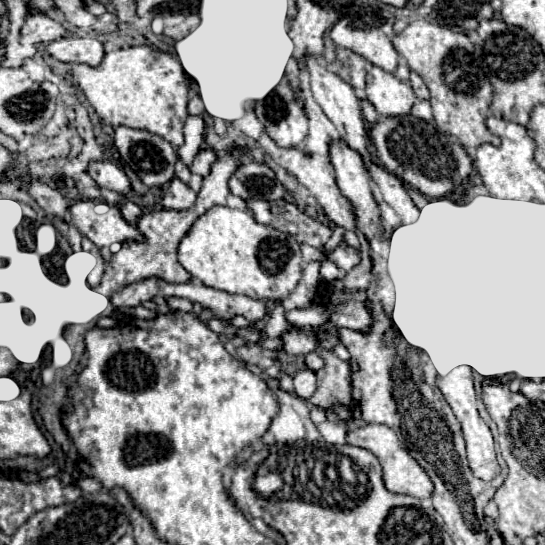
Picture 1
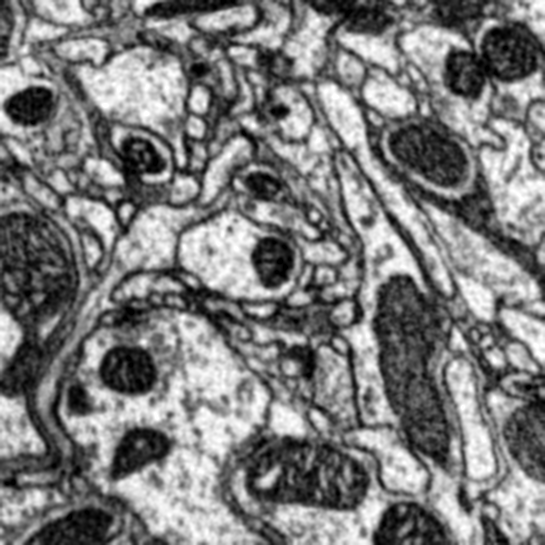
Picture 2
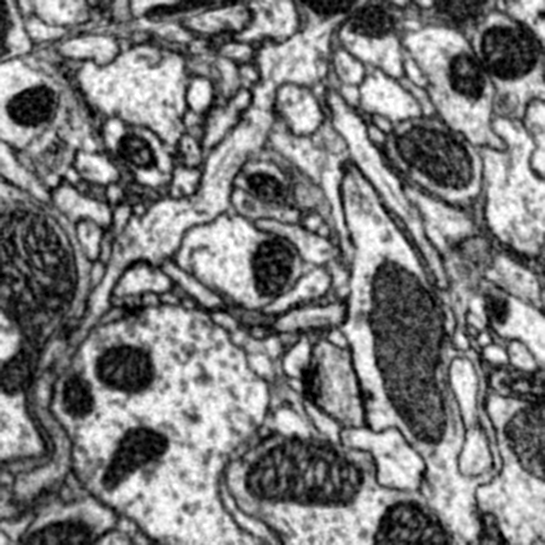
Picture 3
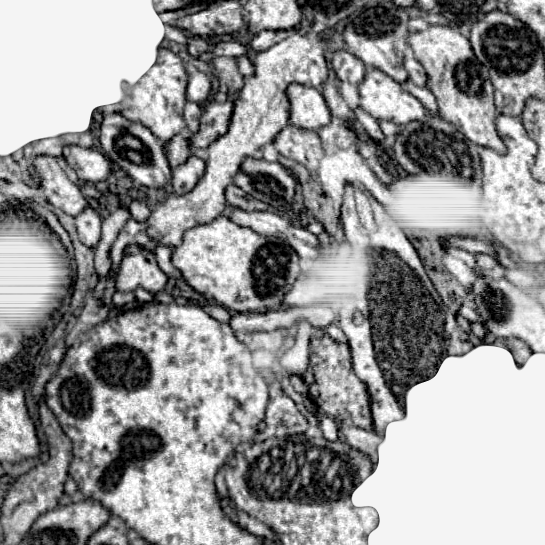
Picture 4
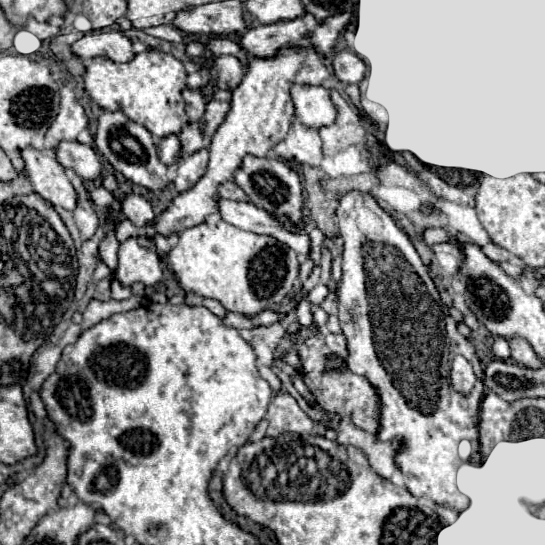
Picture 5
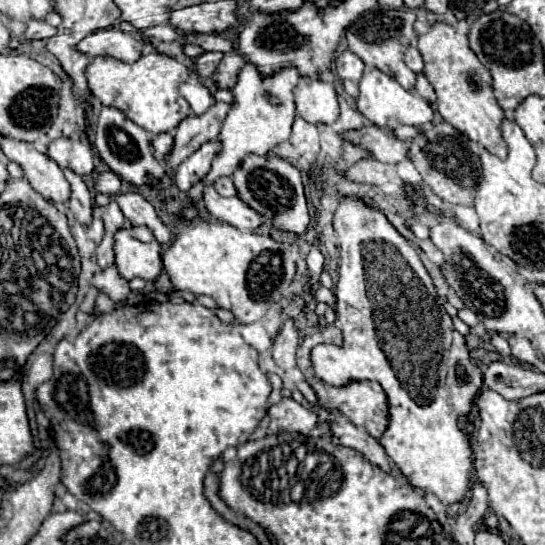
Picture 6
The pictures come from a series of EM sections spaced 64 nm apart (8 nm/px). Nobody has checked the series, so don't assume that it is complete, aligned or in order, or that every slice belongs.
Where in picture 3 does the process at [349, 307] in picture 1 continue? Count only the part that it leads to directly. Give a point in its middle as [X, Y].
[304, 318]

